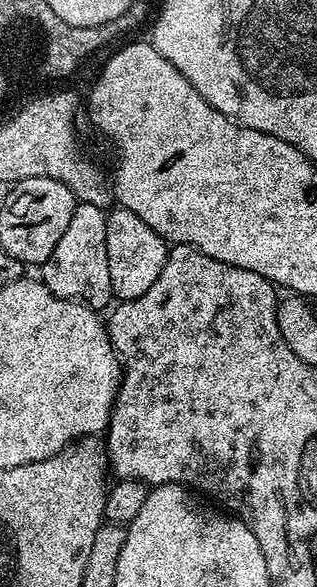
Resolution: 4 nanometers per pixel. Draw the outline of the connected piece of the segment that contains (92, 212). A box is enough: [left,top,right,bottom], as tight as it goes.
[42,202,113,309]

